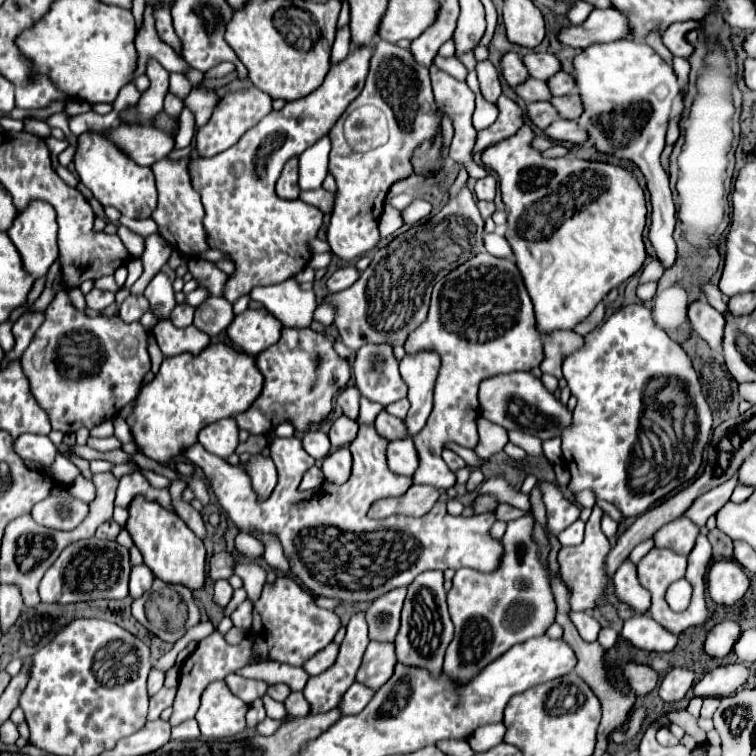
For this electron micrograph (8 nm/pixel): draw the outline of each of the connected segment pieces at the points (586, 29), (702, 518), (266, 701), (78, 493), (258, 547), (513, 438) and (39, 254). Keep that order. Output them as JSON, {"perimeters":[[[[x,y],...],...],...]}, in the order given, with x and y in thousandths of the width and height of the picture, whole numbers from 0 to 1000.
{"perimeters":[[[[787,12],[766,36],[753,33],[739,44],[739,54],[750,62],[769,62],[784,57],[808,57],[835,49],[835,30],[816,12]]],[[[975,628],[967,631],[964,636],[959,636],[956,642],[935,649],[930,657],[922,657],[922,660],[917,663],[914,673],[909,673],[909,679],[906,679],[903,684],[914,687],[922,697],[933,697],[935,687],[938,687],[940,681],[946,681],[946,679],[964,663],[972,642],[975,642]]],[[[351,919],[351,922],[345,922],[345,925],[348,925],[348,933],[351,933],[351,938],[353,938],[353,948],[369,951],[369,954],[377,948],[377,933],[374,933],[374,930],[358,925],[356,919]]],[[[102,631],[97,639],[94,639],[94,652],[102,657],[102,660],[107,660],[110,665],[120,665],[123,660],[126,660],[126,642],[118,636],[118,634],[112,634],[112,631]]],[[[319,704],[311,712],[311,725],[323,738],[343,738],[349,731],[349,724],[340,713]]],[[[673,570],[673,583],[684,591],[689,591],[697,602],[702,604],[716,604],[718,602],[718,591],[716,591],[716,583],[713,578],[708,575],[700,575],[700,573],[692,573],[692,570]]],[[[52,263],[41,266],[36,271],[36,276],[30,276],[25,282],[25,287],[17,292],[17,300],[9,306],[9,311],[15,313],[22,332],[28,335],[33,358],[44,366],[57,366],[65,358],[67,348],[78,340],[78,329],[75,329],[75,282],[62,266],[52,266]]]]}

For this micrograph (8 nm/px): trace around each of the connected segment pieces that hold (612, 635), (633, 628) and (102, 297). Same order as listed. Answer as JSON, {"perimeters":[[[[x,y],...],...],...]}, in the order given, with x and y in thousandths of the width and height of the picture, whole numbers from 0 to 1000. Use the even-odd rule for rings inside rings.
{"perimeters":[[[[800,829],[800,832],[795,832],[792,851],[795,851],[795,856],[798,856],[800,861],[806,861],[806,858],[811,858],[811,856],[813,856],[816,843],[819,843],[819,837],[816,837],[816,835],[811,835],[808,829]]],[[[858,813],[835,816],[827,821],[821,840],[835,848],[845,858],[856,861],[888,861],[896,853],[896,840],[877,832],[869,821],[864,821]]],[[[123,380],[123,382],[112,390],[112,396],[115,396],[115,406],[118,406],[118,409],[131,411],[131,409],[144,406],[144,403],[152,398],[152,388],[147,388],[147,385],[134,385],[134,382],[126,382],[126,380]]]]}

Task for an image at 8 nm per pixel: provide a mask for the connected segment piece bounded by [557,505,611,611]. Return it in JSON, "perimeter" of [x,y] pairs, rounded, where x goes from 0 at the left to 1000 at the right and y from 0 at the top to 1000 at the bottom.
{"perimeter":[[[784,671],[784,679],[776,689],[776,700],[774,700],[774,716],[763,724],[742,724],[737,742],[739,742],[739,753],[742,753],[742,763],[747,769],[747,774],[753,776],[753,798],[758,808],[779,808],[787,803],[787,795],[798,787],[798,776],[803,771],[798,747],[800,747],[800,737],[808,728],[806,714],[800,705],[795,702],[795,687],[798,687],[798,676],[795,671]]]}

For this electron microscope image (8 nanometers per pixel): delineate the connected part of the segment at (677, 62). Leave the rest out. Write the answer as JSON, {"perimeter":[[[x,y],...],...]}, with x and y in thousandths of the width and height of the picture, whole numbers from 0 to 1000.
{"perimeter":[[[890,75],[890,89],[893,89],[893,99],[898,102],[898,110],[901,110],[901,126],[906,126],[909,99],[911,99],[911,81],[906,75]]]}

